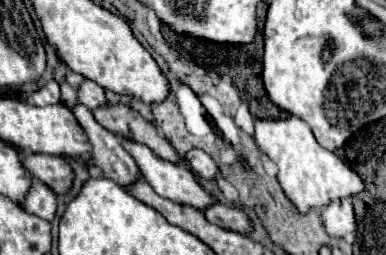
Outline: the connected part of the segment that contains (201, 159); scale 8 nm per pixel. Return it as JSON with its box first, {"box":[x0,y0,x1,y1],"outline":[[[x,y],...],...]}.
{"box":[186,148,218,180],"outline":[[[192,148],[192,150],[186,154],[186,162],[190,164],[190,168],[192,168],[200,178],[214,180],[216,174],[218,174],[218,166],[216,166],[216,162],[212,160],[212,156],[206,154],[206,152],[200,150],[200,148]]]}

